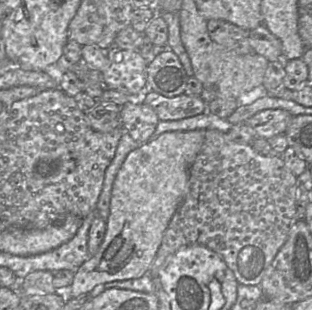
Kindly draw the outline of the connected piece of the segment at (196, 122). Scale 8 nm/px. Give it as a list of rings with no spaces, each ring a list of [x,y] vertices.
[[[203,113],[181,120],[160,121],[151,139],[155,139],[159,135],[169,131],[217,129],[226,134],[232,126],[227,119],[221,119],[213,114]]]

